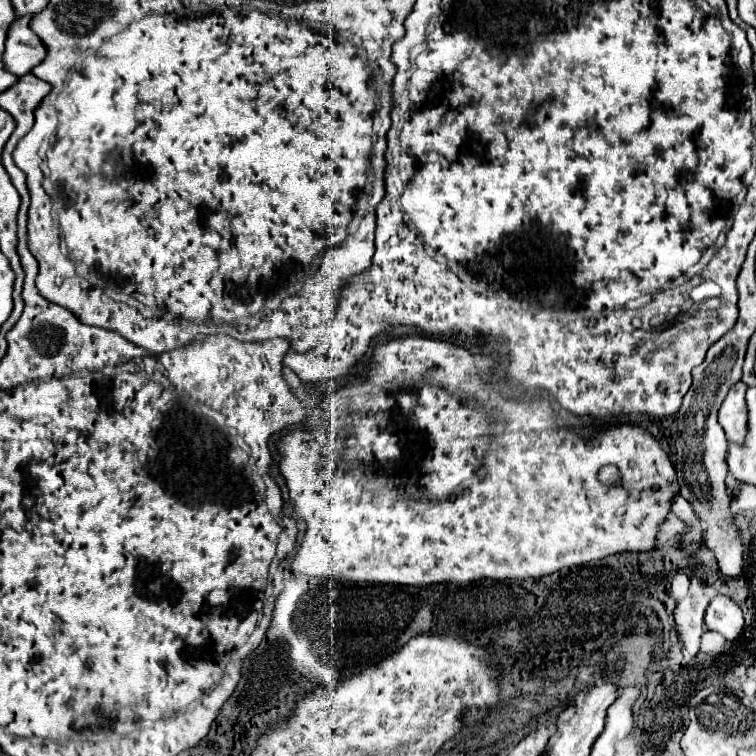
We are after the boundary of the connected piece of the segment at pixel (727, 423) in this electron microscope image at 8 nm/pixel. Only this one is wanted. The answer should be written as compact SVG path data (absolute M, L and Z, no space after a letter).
M738 382L730 388L726 400L720 406L718 412L718 420L728 436L728 440L732 442L742 442L746 436L746 420L748 420L748 412L746 412L746 400L744 400L744 392L746 392L746 384Z

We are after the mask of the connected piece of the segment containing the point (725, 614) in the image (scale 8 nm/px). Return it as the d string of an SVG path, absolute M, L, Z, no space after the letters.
M716 594L712 598L710 606L706 608L704 622L710 630L716 630L724 638L730 638L730 640L736 640L742 632L742 626L744 626L740 606L724 594Z

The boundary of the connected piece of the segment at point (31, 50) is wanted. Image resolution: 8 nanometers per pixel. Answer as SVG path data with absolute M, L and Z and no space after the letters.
M20 16L16 24L12 24L8 38L6 38L6 50L4 50L4 66L14 76L28 74L38 62L42 62L46 56L44 44L38 40L34 32L30 32L28 22L32 16Z

